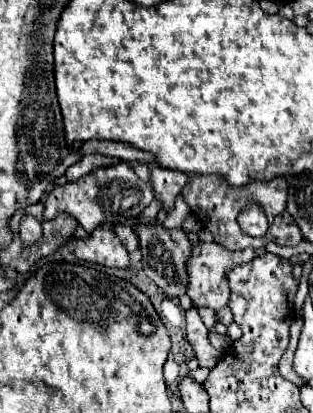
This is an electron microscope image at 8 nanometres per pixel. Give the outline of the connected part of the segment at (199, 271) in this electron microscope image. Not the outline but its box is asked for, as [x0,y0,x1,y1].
[187,243,253,311]

